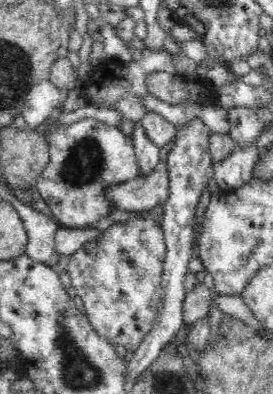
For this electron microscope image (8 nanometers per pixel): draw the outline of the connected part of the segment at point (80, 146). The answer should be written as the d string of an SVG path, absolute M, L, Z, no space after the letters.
M54 118L49 121L45 130L45 140L50 148L50 160L45 170L39 174L36 188L53 216L56 216L62 224L62 228L71 230L87 228L88 224L106 217L107 213L114 208L104 196L104 190L108 186L118 185L140 176L134 142L131 137L122 134L119 128L110 128L107 124L93 118L79 120L70 126L56 126L55 121Z

